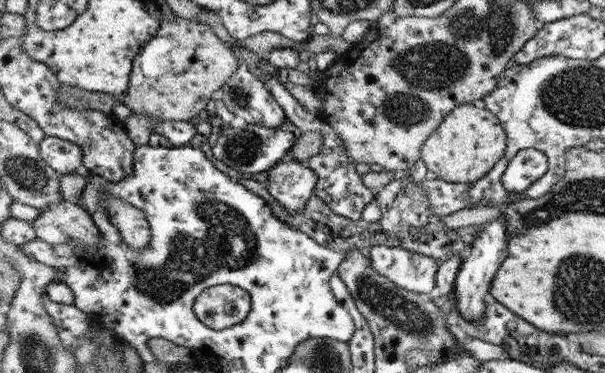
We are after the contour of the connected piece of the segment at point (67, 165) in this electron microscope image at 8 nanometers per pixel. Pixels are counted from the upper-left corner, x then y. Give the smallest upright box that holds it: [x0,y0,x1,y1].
[41,136,86,176]

